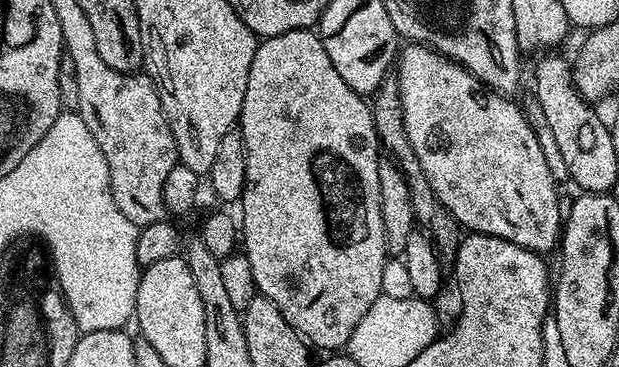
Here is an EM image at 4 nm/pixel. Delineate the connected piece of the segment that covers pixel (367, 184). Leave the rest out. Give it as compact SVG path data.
M308 28L288 30L284 34L265 37L252 58L252 70L248 70L248 90L244 90L244 106L240 117L240 131L246 142L246 181L240 201L240 244L248 262L252 262L252 278L256 282L258 292L267 296L276 306L276 310L280 310L284 322L295 328L307 345L315 349L345 349L350 343L352 330L360 326L360 318L368 314L372 302L376 302L376 298L382 295L381 278L388 261L388 253L384 222L380 214L380 145L378 131L374 125L373 107L362 100L365 100L363 93L352 90L352 86L348 86L348 82L340 78L336 66L332 66L332 58L328 58L328 50L324 50L317 31Z

